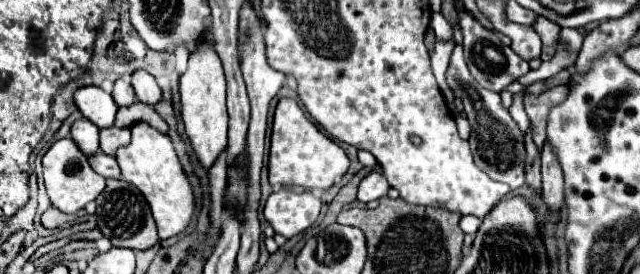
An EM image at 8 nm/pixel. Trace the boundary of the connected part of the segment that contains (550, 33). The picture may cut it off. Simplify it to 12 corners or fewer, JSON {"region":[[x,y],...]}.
{"region":[[544,17],[532,25],[542,39],[540,59],[552,58],[560,27]]}

